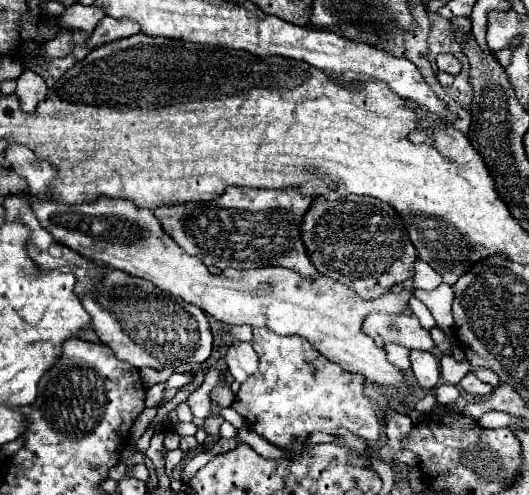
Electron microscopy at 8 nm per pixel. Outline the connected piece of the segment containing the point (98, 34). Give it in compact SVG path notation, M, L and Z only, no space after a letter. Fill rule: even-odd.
M103 17L99 21L99 25L95 27L93 35L87 39L87 47L91 51L91 49L103 45L105 41L131 37L135 33L139 33L139 25L135 25L133 21L115 21L113 17Z

